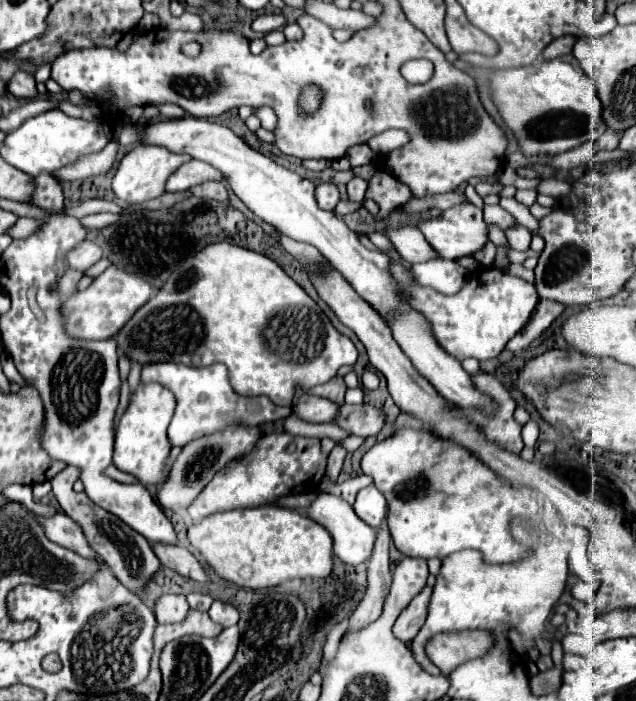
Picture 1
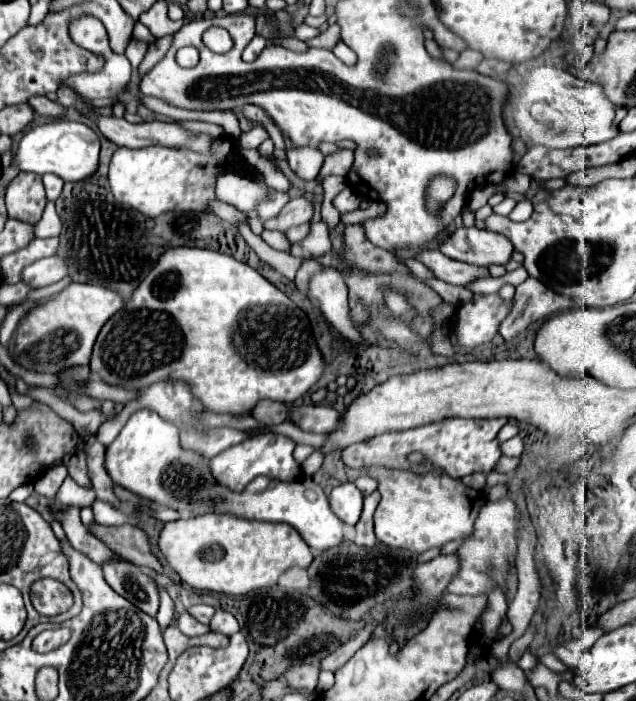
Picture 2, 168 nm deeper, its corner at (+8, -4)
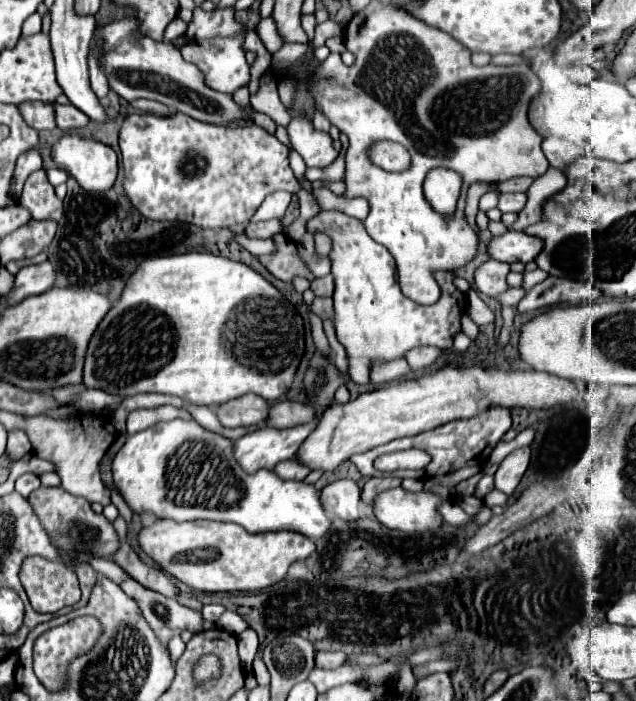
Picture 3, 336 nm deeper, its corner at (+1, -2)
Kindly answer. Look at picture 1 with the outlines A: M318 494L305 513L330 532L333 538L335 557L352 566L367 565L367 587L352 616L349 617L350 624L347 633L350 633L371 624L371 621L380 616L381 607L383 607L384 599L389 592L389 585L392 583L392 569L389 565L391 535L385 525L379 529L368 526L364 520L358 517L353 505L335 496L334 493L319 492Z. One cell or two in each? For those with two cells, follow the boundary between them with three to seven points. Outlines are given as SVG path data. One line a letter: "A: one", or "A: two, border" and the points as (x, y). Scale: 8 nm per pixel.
A: two, border (377, 529), (374, 549), (366, 563)

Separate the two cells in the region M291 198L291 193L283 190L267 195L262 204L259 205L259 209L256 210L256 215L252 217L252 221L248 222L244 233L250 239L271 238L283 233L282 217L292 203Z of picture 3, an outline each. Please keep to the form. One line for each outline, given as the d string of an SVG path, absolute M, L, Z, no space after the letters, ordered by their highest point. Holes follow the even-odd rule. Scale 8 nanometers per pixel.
M279 190L275 193L267 195L259 209L256 210L256 215L252 217L253 222L271 220L272 218L282 218L292 203L291 193Z
M272 218L271 220L260 222L248 222L244 233L250 237L250 239L264 239L283 233L283 228L282 218Z

